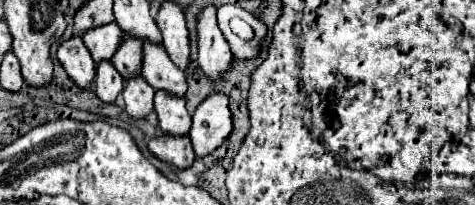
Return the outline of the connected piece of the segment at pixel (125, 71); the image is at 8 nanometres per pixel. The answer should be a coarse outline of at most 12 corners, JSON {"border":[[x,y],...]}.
{"border":[[122,31],[110,61],[124,79],[140,73],[142,41]]}

